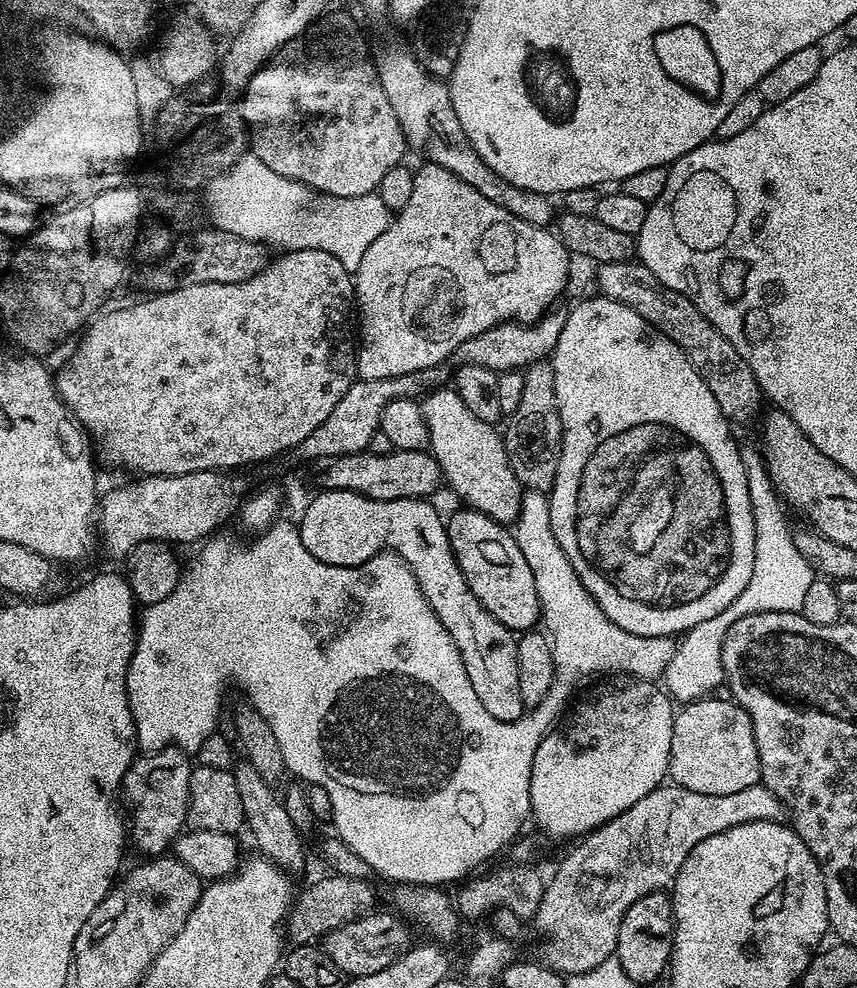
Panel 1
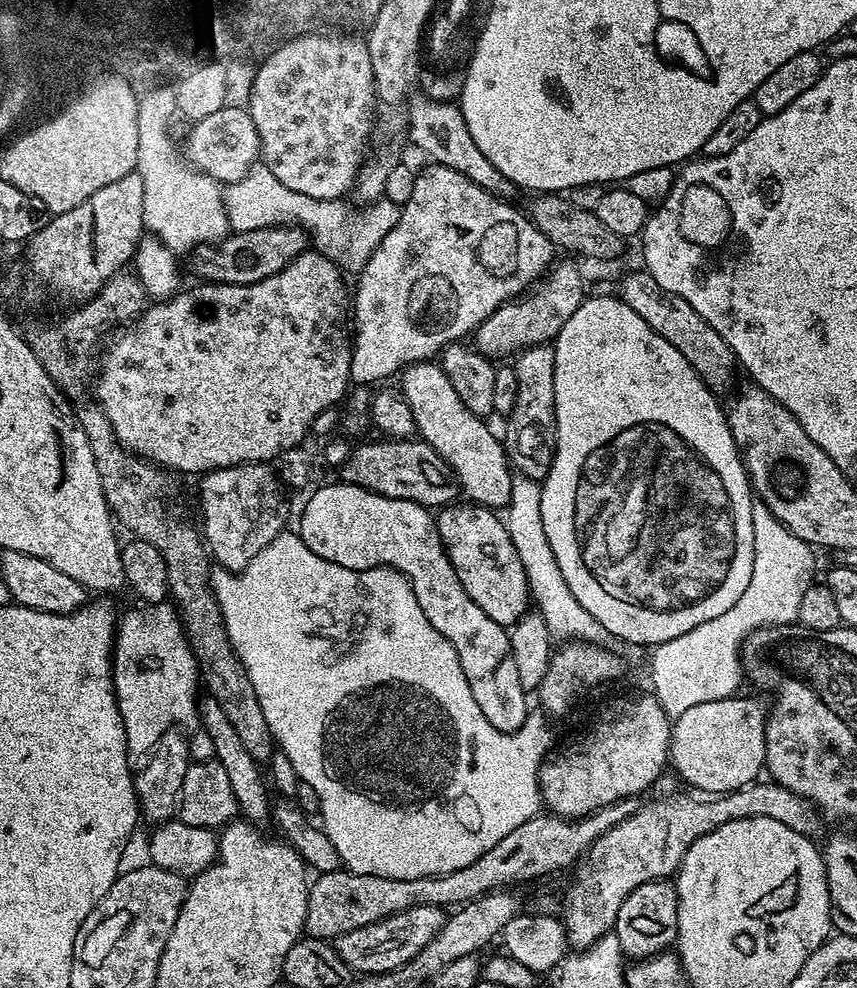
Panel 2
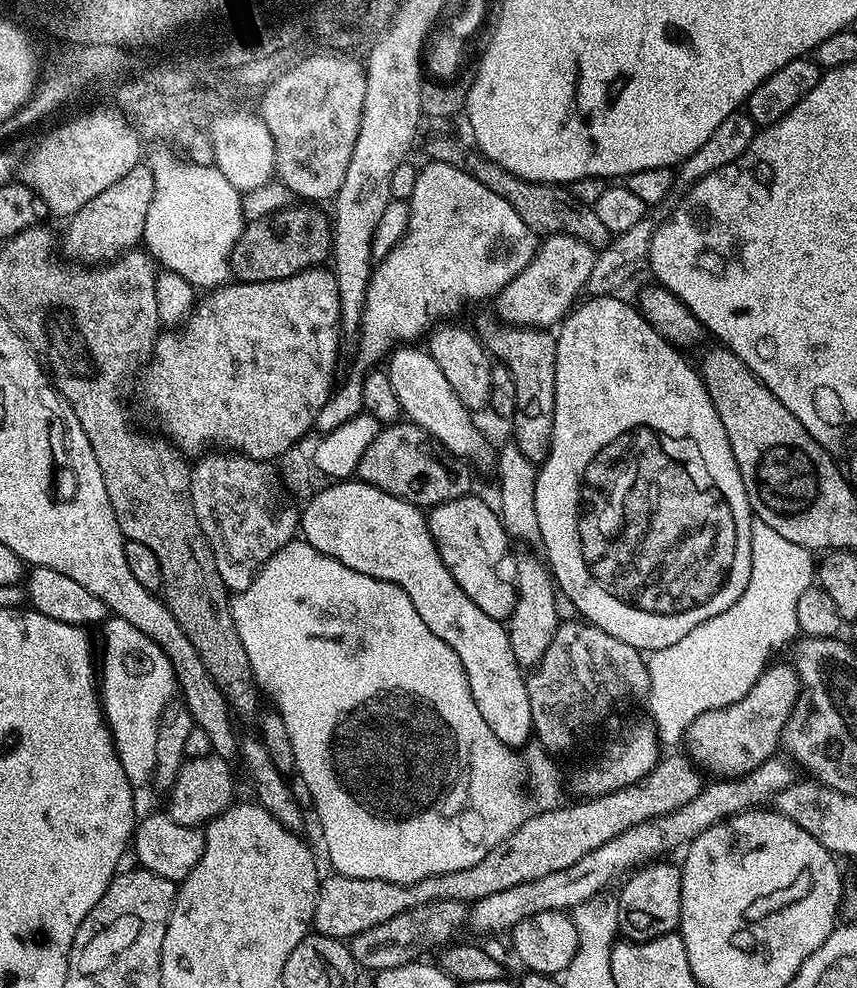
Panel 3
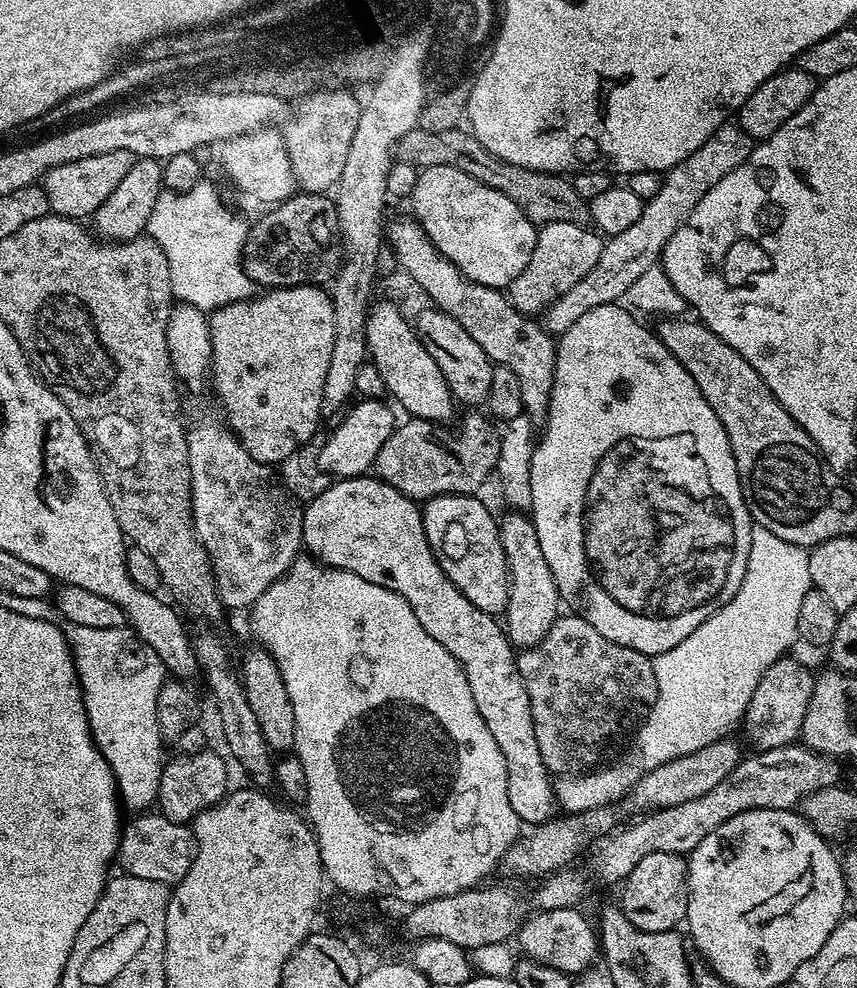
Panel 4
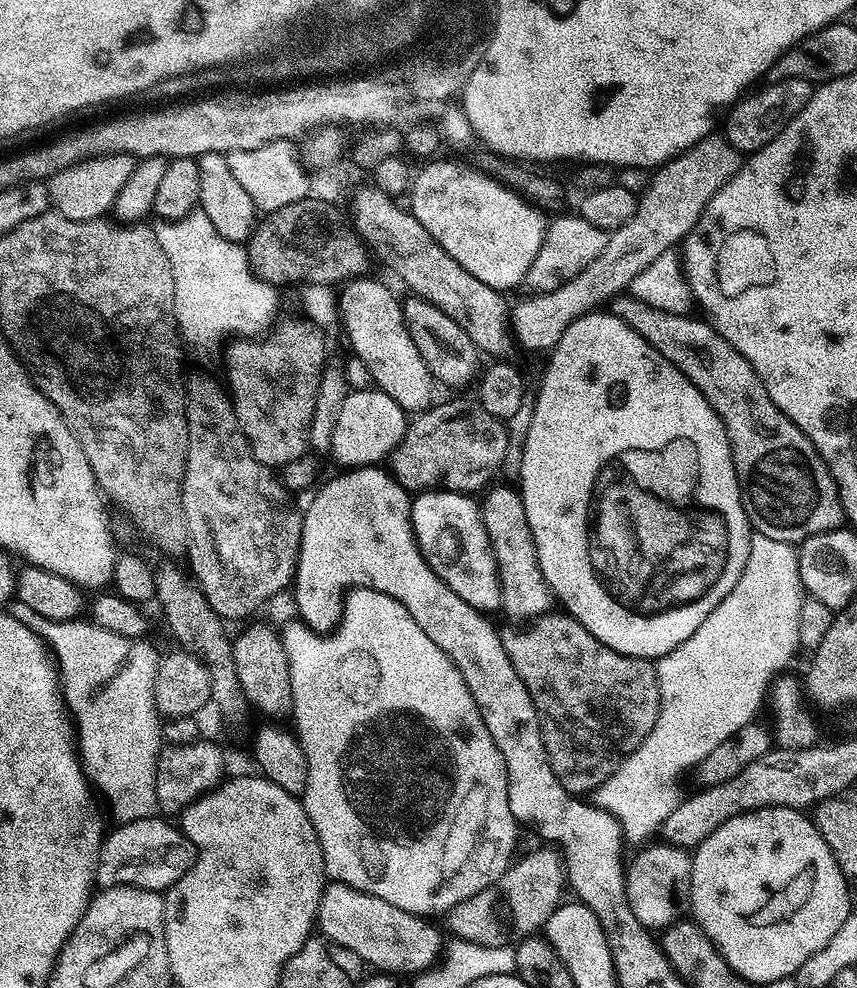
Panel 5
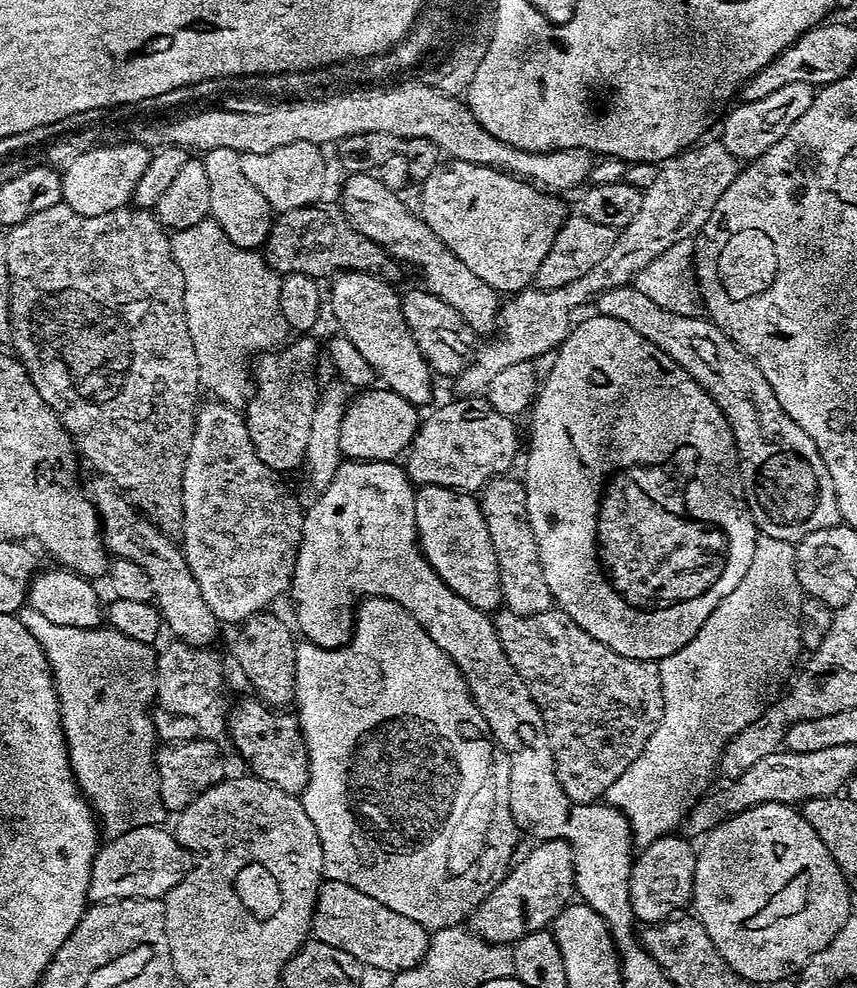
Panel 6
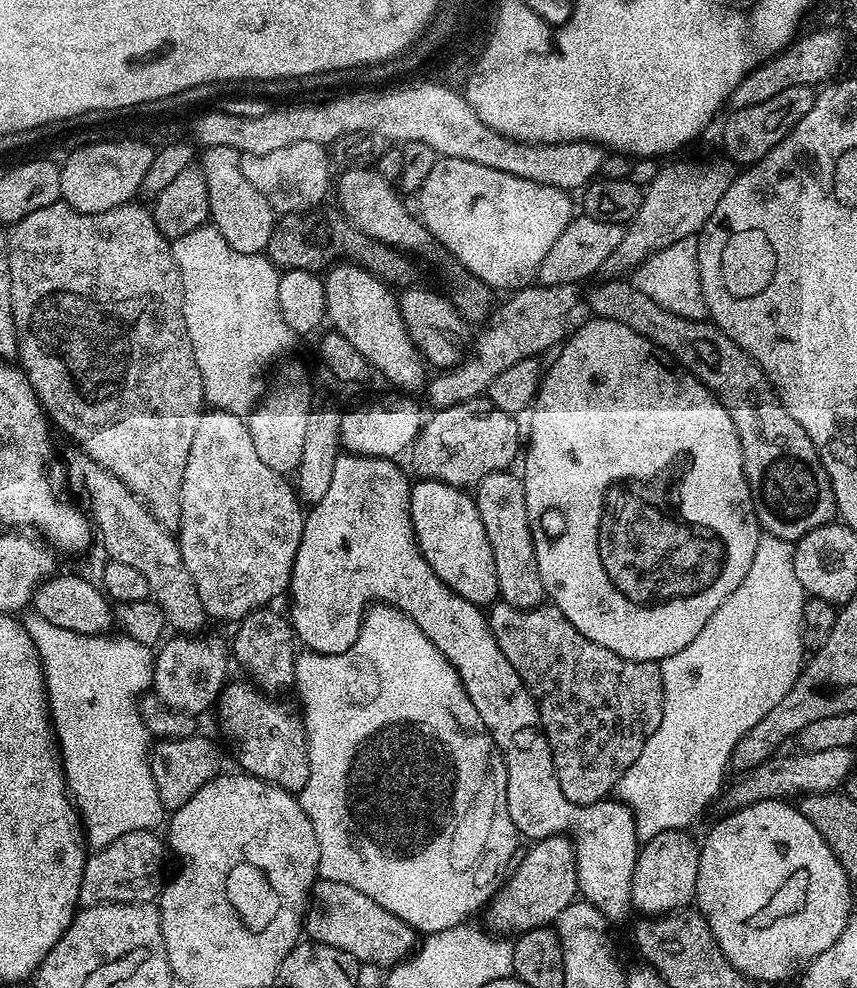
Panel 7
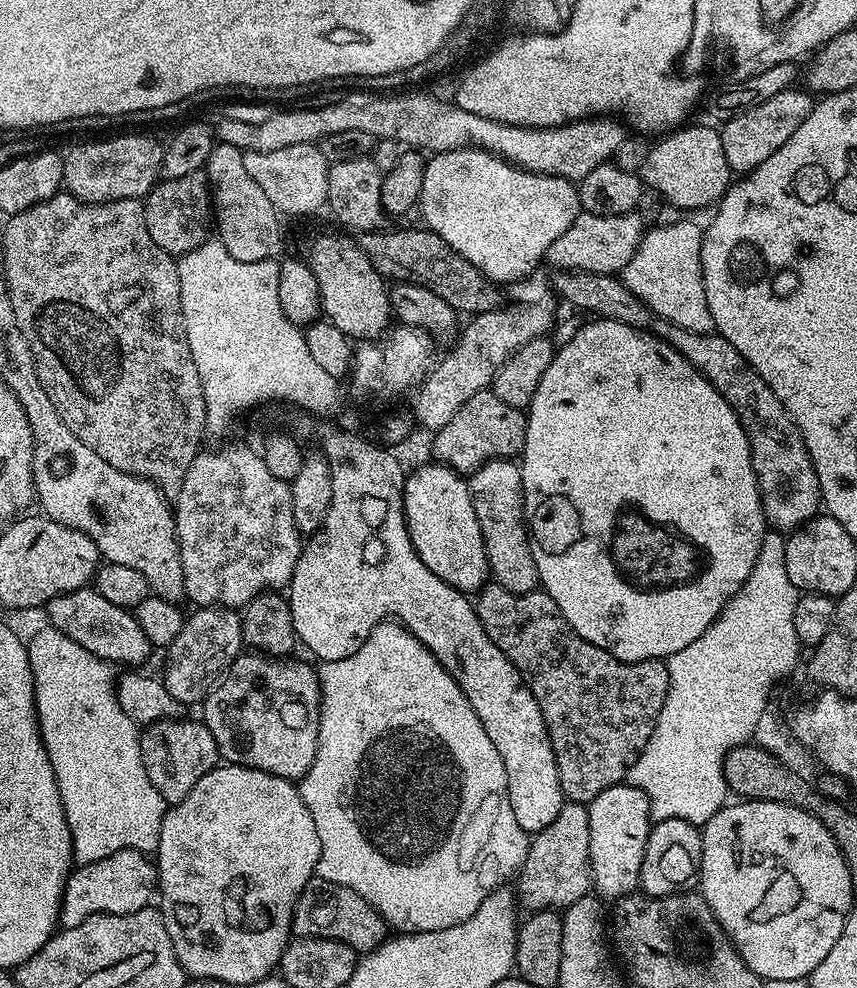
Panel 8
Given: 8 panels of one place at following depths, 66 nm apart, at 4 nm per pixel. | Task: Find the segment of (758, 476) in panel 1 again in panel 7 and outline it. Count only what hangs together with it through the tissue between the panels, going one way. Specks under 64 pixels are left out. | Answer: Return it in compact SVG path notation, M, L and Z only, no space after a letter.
M761 534L758 538L758 546L754 550L754 562L750 562L750 570L746 570L746 578L742 578L738 590L730 593L722 602L722 606L718 606L718 610L714 610L714 614L708 619L706 626L702 626L702 630L698 630L698 638L694 638L694 642L690 642L690 646L682 646L682 650L678 650L678 654L670 654L665 660L659 661L660 669L664 675L662 722L658 722L654 734L650 734L646 738L646 742L642 746L642 754L638 754L638 758L634 758L634 762L624 772L618 785L619 799L627 802L636 814L636 834L641 841L654 838L654 834L658 834L662 830L687 829L689 827L687 824L694 823L707 810L708 803L719 794L720 787L722 787L721 792L725 787L724 771L729 771L732 752L736 749L736 743L750 729L758 726L760 719L770 710L774 710L774 706L778 706L778 702L782 702L782 698L786 698L786 694L790 694L794 682L800 677L800 670L806 663L804 639L800 636L800 622L806 593L798 582L798 574L794 574L795 553L793 541Z

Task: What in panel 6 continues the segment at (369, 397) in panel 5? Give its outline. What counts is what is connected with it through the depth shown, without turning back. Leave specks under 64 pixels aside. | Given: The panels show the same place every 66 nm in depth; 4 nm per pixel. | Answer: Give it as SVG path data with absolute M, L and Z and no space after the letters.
M371 388L359 393L349 403L343 416L339 448L345 459L391 460L406 449L419 428L419 409L410 401L385 388Z

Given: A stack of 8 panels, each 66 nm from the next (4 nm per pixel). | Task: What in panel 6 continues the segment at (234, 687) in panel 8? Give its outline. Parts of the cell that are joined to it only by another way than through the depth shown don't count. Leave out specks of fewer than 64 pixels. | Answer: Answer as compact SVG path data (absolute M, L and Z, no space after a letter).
M255 698L240 700L228 712L228 736L237 754L248 763L247 771L251 775L278 786L278 790L286 790L286 794L299 797L310 778L308 751L297 717L284 715L288 714L273 710Z

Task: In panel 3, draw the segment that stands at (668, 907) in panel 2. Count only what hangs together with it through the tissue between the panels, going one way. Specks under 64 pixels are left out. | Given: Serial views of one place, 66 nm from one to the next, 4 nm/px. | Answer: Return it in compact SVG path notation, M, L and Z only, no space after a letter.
M660 862L645 863L639 870L633 871L627 877L629 880L621 888L618 888L620 932L629 940L637 942L653 940L659 936L675 933L680 927L680 911L682 910L681 865L679 863L656 863Z

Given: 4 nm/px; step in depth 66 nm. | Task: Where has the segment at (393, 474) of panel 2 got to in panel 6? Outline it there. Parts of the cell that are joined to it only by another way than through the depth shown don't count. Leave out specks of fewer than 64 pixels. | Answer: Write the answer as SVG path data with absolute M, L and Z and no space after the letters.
M470 396L466 400L450 402L419 421L419 428L402 460L403 470L416 486L479 493L489 480L505 475L515 462L516 424L513 417L498 414L487 398Z

